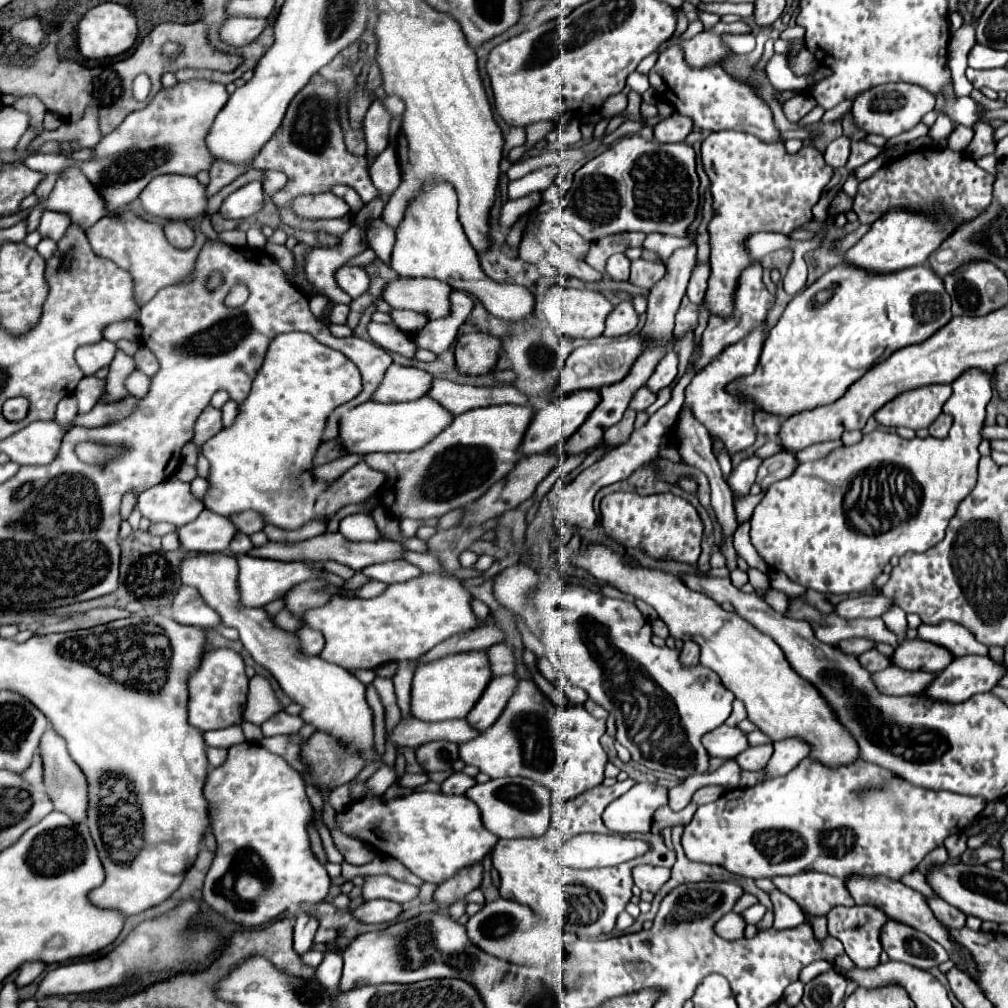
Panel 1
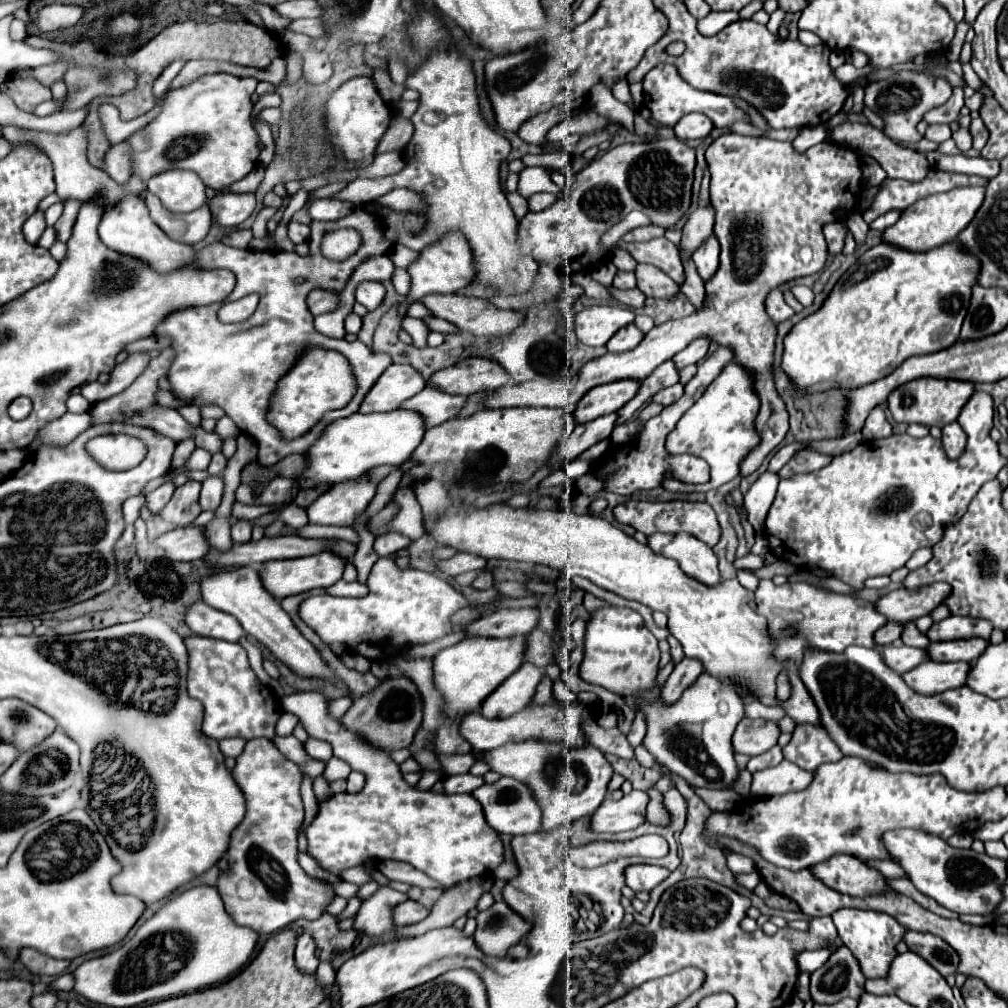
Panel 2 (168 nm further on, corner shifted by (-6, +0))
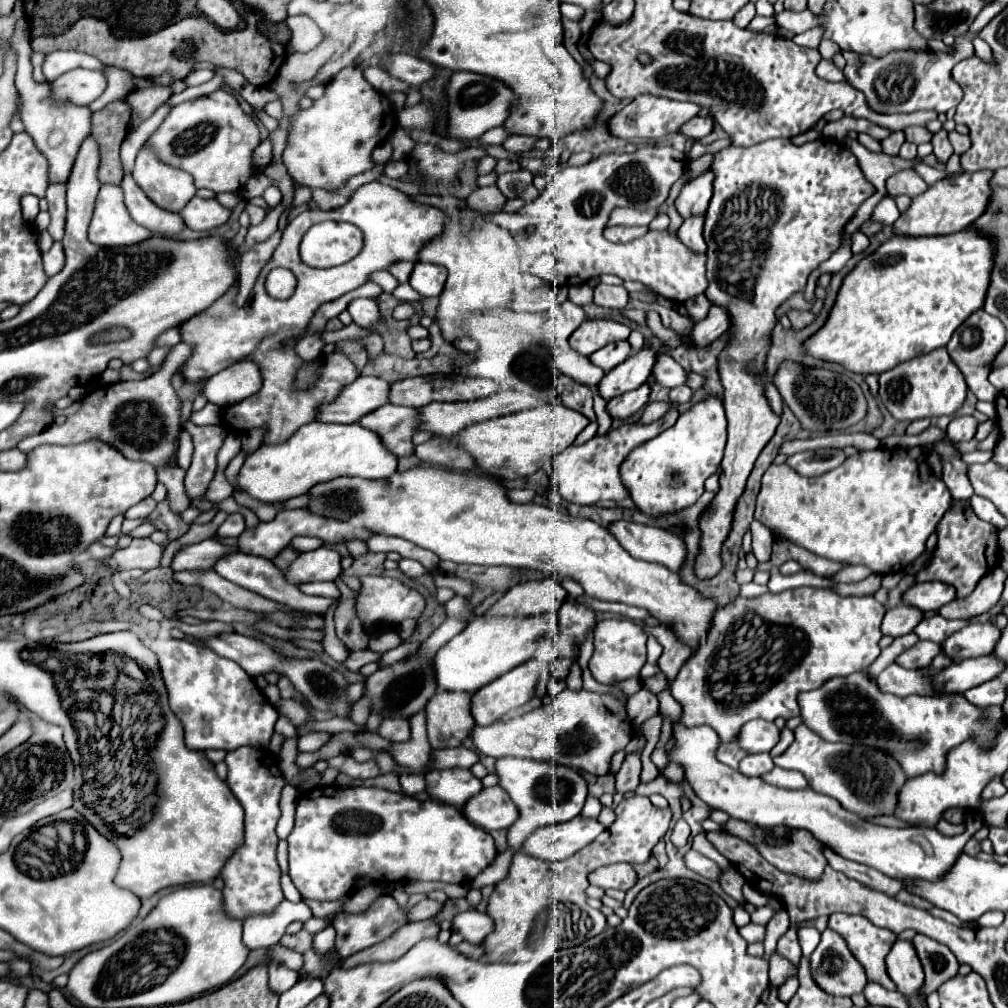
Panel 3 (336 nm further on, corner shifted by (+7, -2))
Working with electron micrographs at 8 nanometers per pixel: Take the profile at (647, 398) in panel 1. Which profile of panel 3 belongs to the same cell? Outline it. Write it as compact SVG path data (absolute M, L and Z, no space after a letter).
M676 386L668 394L670 402L674 402L674 404L684 404L684 402L690 400L690 396L692 396L692 390L688 386Z

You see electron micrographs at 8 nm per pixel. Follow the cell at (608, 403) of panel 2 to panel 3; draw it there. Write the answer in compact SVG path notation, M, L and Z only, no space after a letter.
M644 348L638 354L632 354L626 362L622 362L616 368L612 368L610 372L606 372L604 378L596 386L596 388L600 388L598 390L600 398L610 400L610 398L622 396L624 392L636 390L642 384L646 384L650 378L650 370L654 366L654 358L656 358L656 350Z

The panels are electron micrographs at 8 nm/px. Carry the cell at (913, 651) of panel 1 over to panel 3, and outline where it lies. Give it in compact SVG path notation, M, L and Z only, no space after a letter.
M970 624L942 642L942 654L954 662L992 652L1000 630L992 624Z

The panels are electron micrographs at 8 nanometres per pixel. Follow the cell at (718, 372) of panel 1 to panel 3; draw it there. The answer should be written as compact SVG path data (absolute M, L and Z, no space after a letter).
M708 396L680 414L678 422L652 438L648 444L632 450L622 464L622 480L630 490L634 504L646 514L664 514L692 506L704 492L708 476L718 472L726 446L726 414L718 396Z

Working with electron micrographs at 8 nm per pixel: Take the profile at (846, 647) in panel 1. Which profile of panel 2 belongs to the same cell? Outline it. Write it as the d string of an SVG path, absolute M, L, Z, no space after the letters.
M887 622L883 628L877 630L875 642L879 646L887 646L887 644L895 642L903 634L903 628L905 628L905 622Z

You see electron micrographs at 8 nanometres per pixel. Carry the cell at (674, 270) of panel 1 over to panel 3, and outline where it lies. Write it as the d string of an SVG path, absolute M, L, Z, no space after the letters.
M708 170L682 188L674 206L678 214L686 220L688 216L704 216L710 198L712 198L712 172Z

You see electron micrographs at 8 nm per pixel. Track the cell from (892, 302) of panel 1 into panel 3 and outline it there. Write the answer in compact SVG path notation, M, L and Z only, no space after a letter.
M954 232L954 234L948 234L948 236L920 236L920 238L906 238L906 236L894 236L890 240L886 240L884 244L878 246L876 252L872 252L870 256L862 258L848 274L846 278L842 280L842 286L838 290L838 296L836 296L836 302L826 318L826 324L814 332L806 342L804 342L804 354L812 356L812 358L818 358L818 360L824 360L824 362L832 362L832 364L840 364L842 368L854 372L854 374L862 374L862 376L868 376L868 374L880 374L880 372L886 372L898 364L902 364L904 360L910 360L914 356L920 356L920 354L928 354L936 348L942 348L948 344L952 332L968 318L968 314L976 312L976 308L982 308L982 302L984 302L984 296L986 296L986 288L988 288L988 274L990 274L990 268L992 268L992 254L994 254L994 246L992 242L982 234L982 232Z

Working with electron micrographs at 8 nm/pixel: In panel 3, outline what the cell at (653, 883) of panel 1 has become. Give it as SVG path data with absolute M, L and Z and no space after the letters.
M612 864L612 866L604 866L592 872L590 876L590 884L600 886L604 890L608 888L616 888L616 890L630 890L634 884L638 882L638 874L634 872L634 868L630 864Z

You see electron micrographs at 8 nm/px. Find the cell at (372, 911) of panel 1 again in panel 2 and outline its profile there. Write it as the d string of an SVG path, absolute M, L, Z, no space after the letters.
M407 900L407 902L399 904L393 910L393 922L395 922L395 926L417 924L417 922L421 922L427 916L429 916L429 910L425 906L421 906L419 902L413 902L413 900Z

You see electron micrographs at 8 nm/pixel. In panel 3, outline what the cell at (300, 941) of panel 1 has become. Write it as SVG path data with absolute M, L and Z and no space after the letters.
M274 960L268 964L268 974L270 974L270 988L278 994L286 992L298 982L298 972L288 970L284 964L274 962Z

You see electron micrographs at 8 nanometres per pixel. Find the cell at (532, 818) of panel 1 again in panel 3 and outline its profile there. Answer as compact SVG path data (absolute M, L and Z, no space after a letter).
M500 786L484 788L462 806L462 814L484 830L506 830L518 818L518 808Z

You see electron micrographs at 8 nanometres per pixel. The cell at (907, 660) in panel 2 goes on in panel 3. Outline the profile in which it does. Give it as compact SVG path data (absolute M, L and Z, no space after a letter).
M928 640L924 642L916 642L916 646L904 650L898 658L896 658L896 664L906 668L906 670L922 670L926 668L934 656L940 654L940 644L932 644Z

